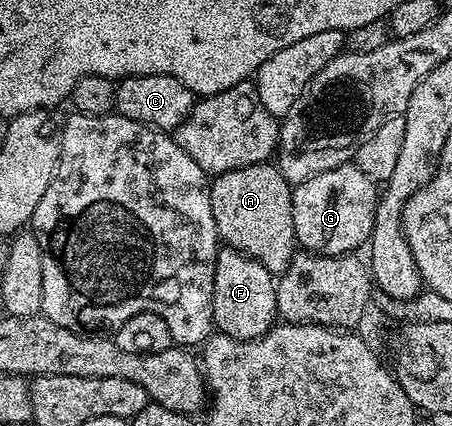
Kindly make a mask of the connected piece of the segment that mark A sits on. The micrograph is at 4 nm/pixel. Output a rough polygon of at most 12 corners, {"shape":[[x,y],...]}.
{"shape":[[272,161],[216,175],[218,239],[274,276],[298,249]]}

